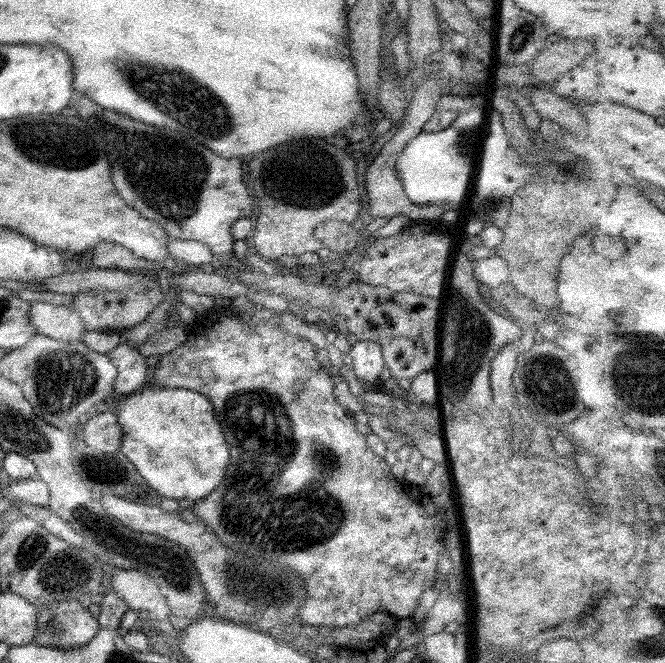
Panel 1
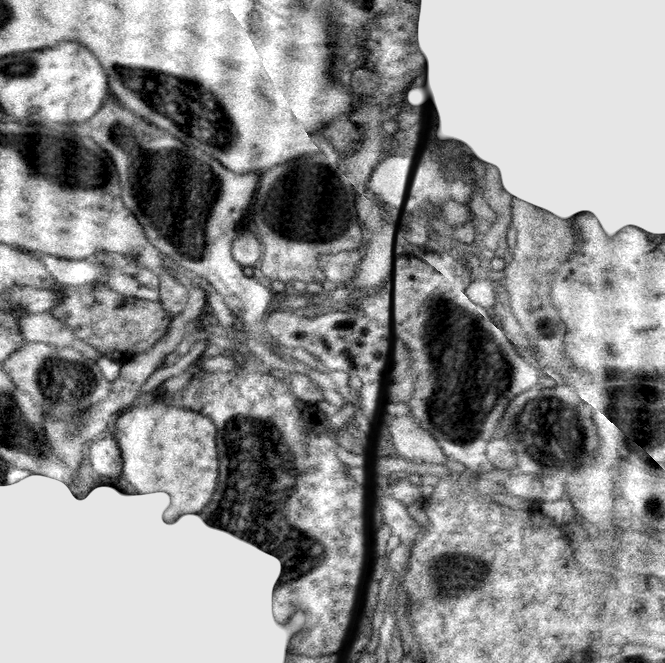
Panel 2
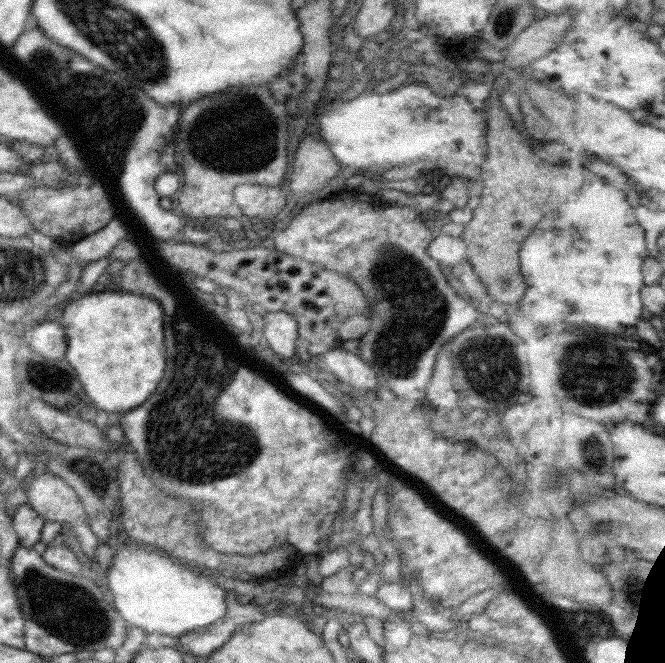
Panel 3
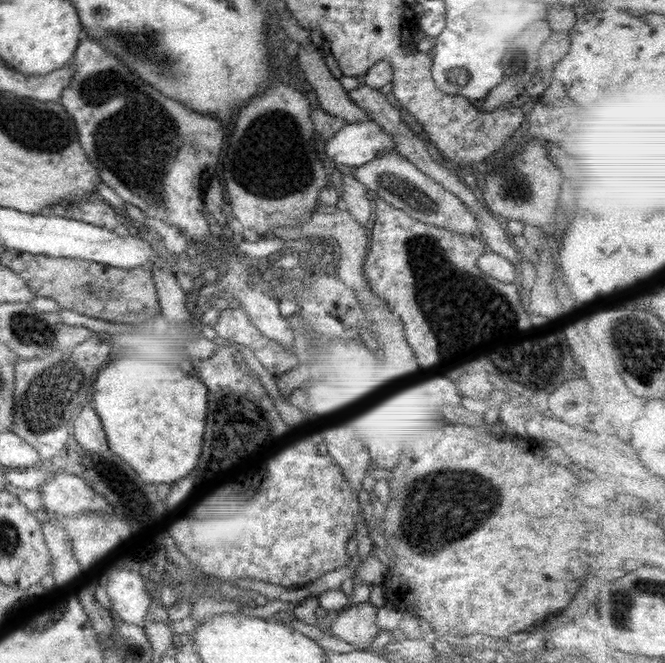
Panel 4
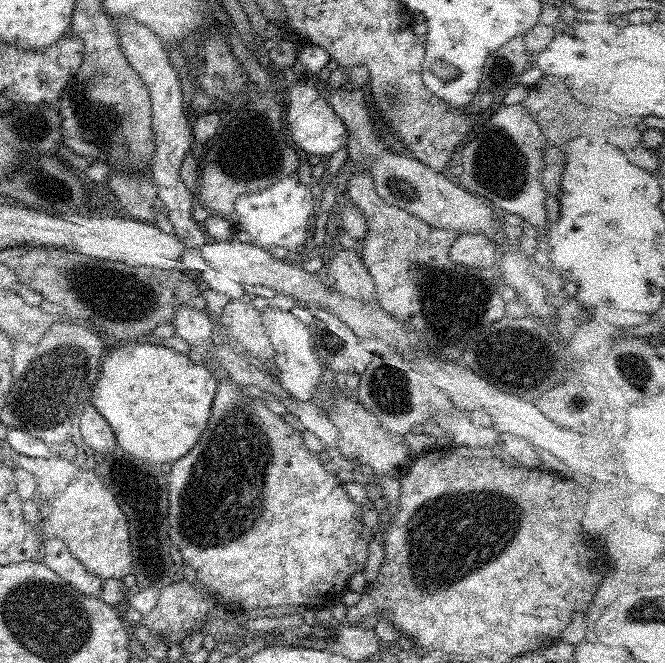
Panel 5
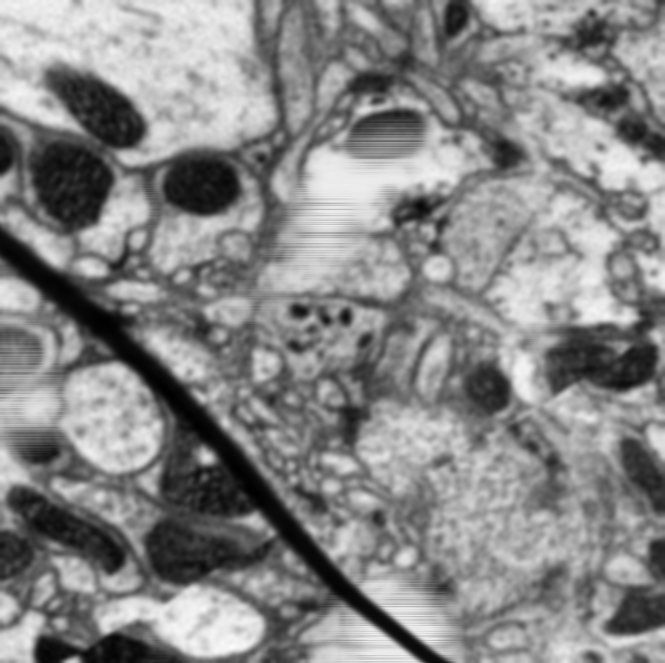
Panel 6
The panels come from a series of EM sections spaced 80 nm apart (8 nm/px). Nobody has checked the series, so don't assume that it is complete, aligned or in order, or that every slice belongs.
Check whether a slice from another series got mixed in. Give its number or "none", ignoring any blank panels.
none

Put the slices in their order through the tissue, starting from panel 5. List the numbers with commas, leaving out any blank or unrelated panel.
5, 4, 2, 3, 1, 6

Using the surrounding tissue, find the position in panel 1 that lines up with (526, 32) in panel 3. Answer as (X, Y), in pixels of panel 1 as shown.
(541, 56)

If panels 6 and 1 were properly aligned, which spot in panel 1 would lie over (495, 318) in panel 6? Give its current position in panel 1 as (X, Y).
(558, 321)

